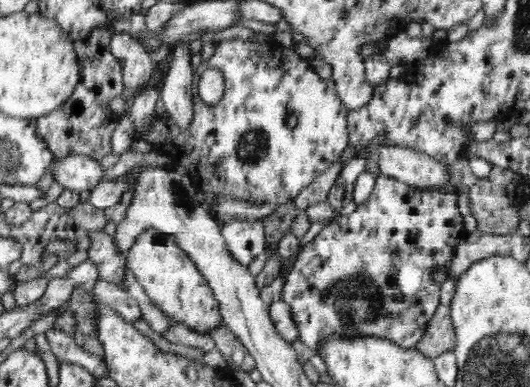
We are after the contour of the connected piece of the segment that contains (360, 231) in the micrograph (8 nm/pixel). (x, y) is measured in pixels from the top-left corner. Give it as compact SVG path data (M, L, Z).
M379 171L374 175L374 190L369 198L357 205L357 209L345 217L339 216L331 224L326 225L316 237L305 244L303 251L299 254L294 262L291 272L283 280L281 300L290 306L291 316L297 327L298 339L307 348L310 348L314 354L322 354L328 341L333 338L343 338L345 341L355 340L355 338L377 338L394 342L403 350L415 349L423 340L429 326L429 321L434 317L441 302L441 286L439 281L435 280L435 273L441 271L443 275L448 276L451 271L451 262L455 258L455 248L468 236L466 231L464 217L458 209L458 195L454 188L447 190L418 190Z

